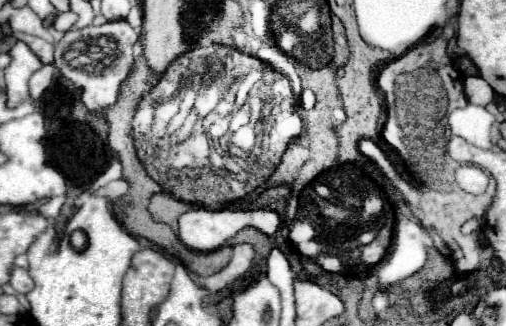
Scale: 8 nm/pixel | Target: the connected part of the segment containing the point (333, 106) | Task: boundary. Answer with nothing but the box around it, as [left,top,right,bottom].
[293,65,345,189]

